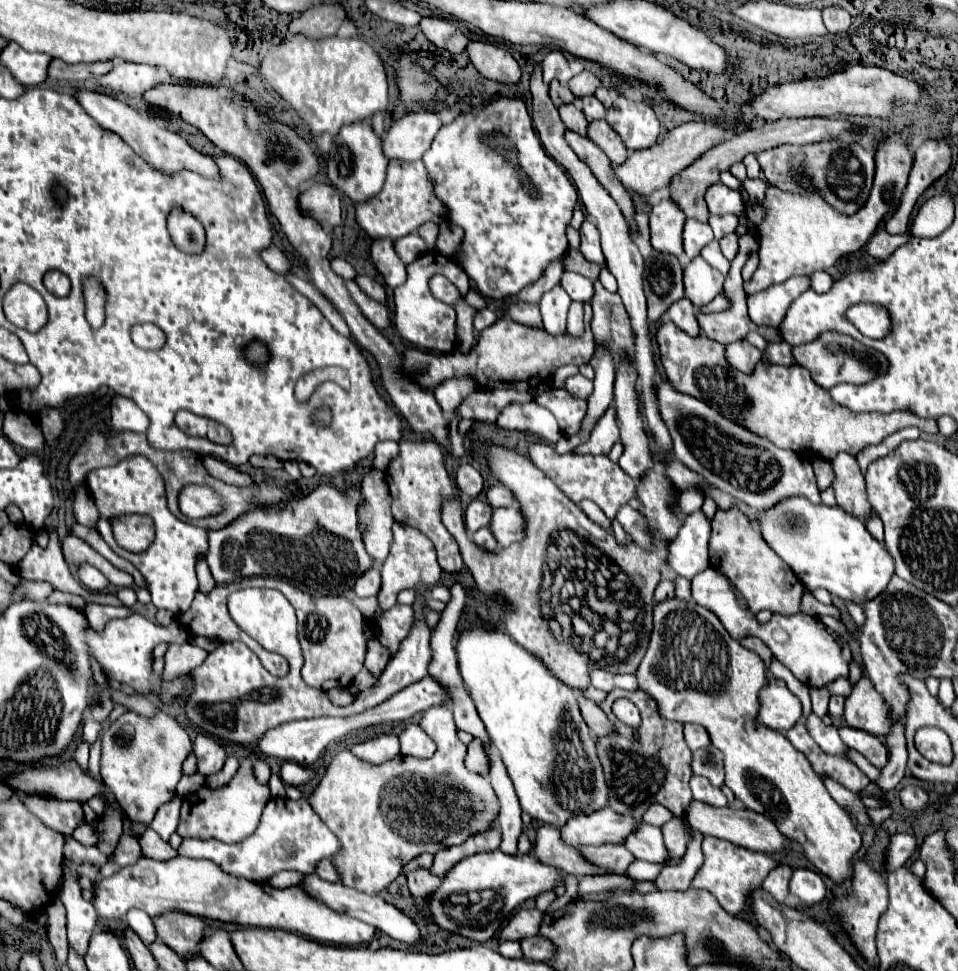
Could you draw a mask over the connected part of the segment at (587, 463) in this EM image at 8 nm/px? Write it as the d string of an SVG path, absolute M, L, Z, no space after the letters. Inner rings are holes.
M532 445L530 447L530 459L536 463L538 469L544 471L544 475L548 479L554 481L554 485L566 497L570 497L574 503L578 503L582 499L594 501L604 511L604 515L608 519L614 519L618 507L626 505L628 499L632 499L636 493L634 479L630 479L618 467L618 463L612 463L606 455L598 455L598 457L594 457L594 455L572 455L572 453L560 455L548 445Z

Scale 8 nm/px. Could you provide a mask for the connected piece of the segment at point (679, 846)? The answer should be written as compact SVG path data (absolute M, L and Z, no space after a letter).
M678 817L678 821L672 823L666 823L662 827L662 833L664 833L664 843L668 845L668 851L672 857L682 857L686 853L686 847L692 839L692 833L684 827L682 819Z

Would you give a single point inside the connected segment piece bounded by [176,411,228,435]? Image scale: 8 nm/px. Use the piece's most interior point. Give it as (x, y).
(189, 423)

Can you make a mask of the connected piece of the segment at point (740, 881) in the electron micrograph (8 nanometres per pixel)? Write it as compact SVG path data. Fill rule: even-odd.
M704 837L702 853L704 853L704 865L696 875L696 879L692 881L692 887L710 891L718 899L720 907L732 915L738 915L742 911L750 889L762 885L768 871L776 867L776 861L770 855L736 847L728 841L718 841L716 837Z

